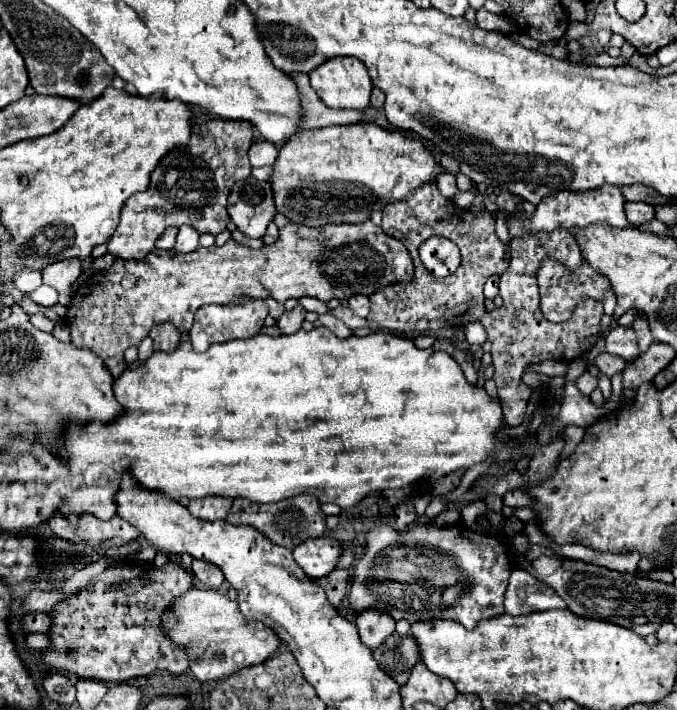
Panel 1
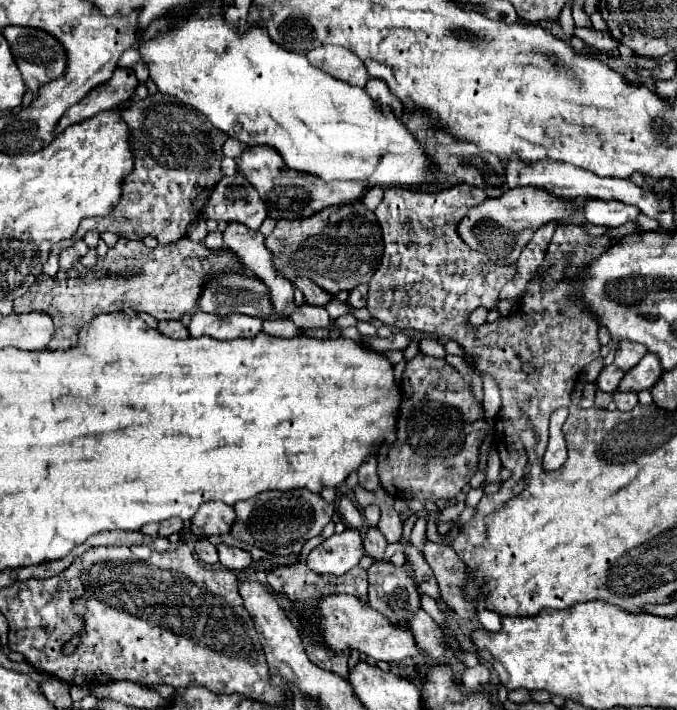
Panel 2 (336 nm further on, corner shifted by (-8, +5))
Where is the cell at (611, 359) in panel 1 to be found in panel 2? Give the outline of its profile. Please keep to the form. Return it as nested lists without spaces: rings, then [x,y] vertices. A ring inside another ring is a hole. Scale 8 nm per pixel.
[[[609,366],[609,368],[601,370],[601,374],[596,380],[596,385],[603,392],[615,392],[619,382],[621,382],[621,378],[623,378],[623,372],[617,366]]]

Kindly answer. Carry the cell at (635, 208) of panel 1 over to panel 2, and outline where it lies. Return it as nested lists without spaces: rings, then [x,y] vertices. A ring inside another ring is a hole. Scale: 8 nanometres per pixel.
[[[585,200],[583,212],[587,222],[595,226],[621,226],[629,220],[635,220],[641,212],[637,206],[629,206],[617,200]]]

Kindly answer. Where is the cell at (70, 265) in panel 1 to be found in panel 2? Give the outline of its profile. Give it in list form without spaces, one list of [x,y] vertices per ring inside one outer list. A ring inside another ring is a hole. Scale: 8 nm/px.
[[[79,240],[79,242],[75,242],[73,246],[61,250],[61,252],[59,252],[59,266],[63,266],[63,268],[71,268],[79,258],[85,256],[87,250],[89,250],[89,248],[87,248],[87,244],[85,244],[83,240]]]

